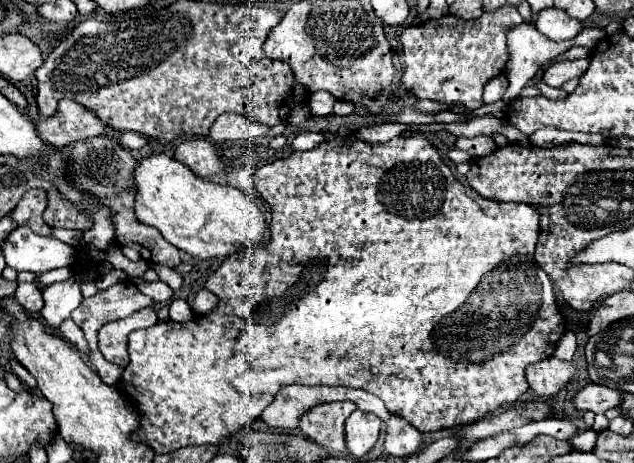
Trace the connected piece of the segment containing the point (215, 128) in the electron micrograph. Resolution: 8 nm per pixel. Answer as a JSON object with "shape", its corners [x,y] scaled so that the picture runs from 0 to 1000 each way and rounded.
{"shape":[[[353,244],[331,274],[331,296],[339,307],[397,305],[399,298],[421,294],[426,285],[427,276],[375,244]]]}

